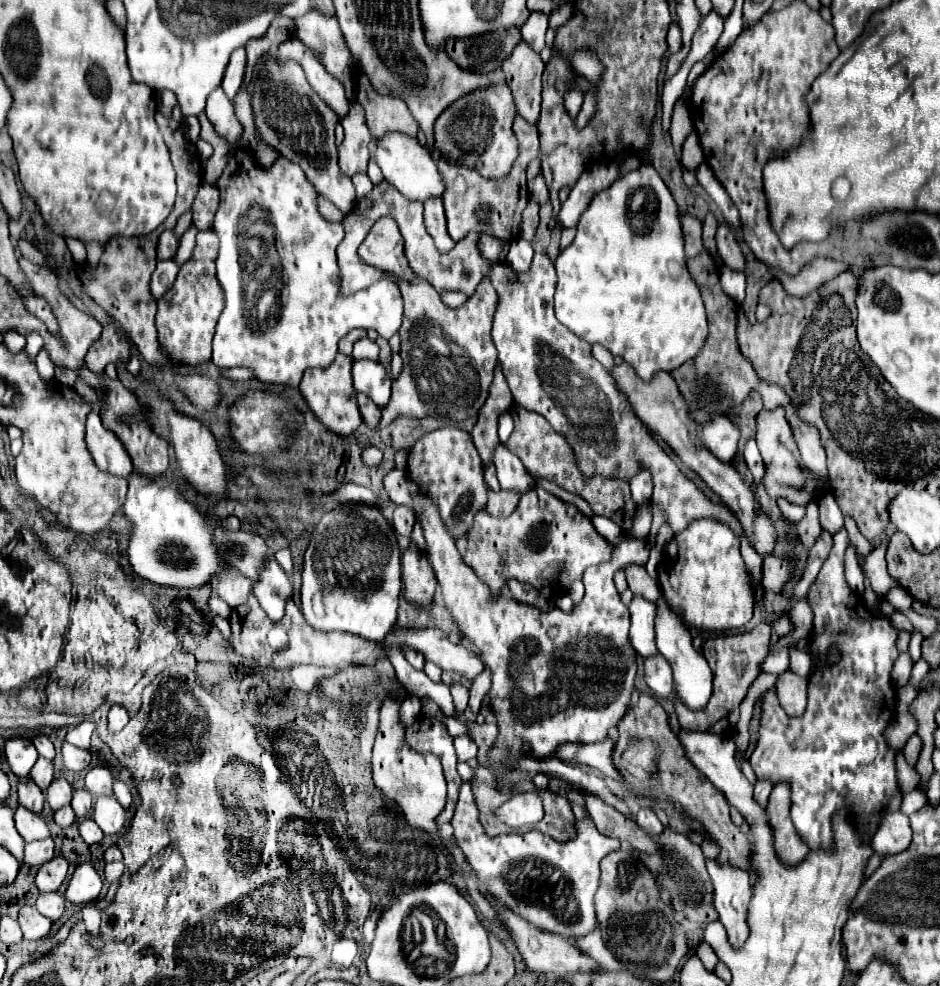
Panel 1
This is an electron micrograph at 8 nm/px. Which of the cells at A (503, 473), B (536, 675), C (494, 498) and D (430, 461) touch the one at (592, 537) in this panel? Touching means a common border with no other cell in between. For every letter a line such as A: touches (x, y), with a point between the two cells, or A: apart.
A: touches (528, 489)
B: touches (475, 572)
C: touches (506, 513)
D: touches (474, 515)

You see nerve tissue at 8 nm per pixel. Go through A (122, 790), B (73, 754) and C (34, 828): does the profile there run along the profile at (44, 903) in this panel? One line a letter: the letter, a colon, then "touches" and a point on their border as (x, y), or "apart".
A: apart
B: apart
C: apart

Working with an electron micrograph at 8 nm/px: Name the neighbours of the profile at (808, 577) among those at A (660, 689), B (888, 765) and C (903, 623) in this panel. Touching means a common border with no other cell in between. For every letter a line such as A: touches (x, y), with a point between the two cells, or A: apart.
A: apart
B: touches (822, 565)
C: apart

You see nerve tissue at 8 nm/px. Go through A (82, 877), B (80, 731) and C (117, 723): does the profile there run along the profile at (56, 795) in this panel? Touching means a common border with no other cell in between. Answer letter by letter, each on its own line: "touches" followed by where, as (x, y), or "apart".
A: apart
B: apart
C: apart

